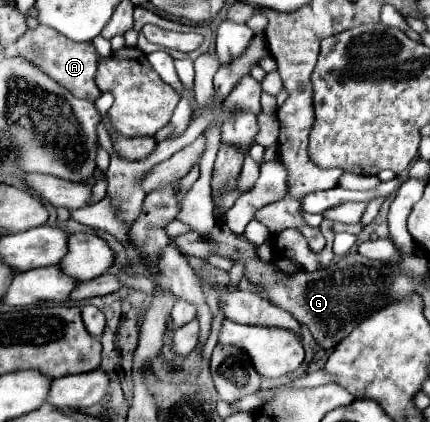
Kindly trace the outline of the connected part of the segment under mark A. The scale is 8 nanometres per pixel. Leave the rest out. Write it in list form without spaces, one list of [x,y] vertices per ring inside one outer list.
[[[39,24],[37,28],[29,28],[17,40],[17,50],[19,50],[19,56],[23,56],[29,62],[33,62],[43,74],[53,78],[63,88],[67,88],[73,96],[83,98],[83,100],[91,100],[91,102],[95,102],[101,96],[101,90],[95,84],[99,54],[95,50],[93,42],[75,44],[73,40],[65,40],[65,36],[61,36],[53,28]]]

